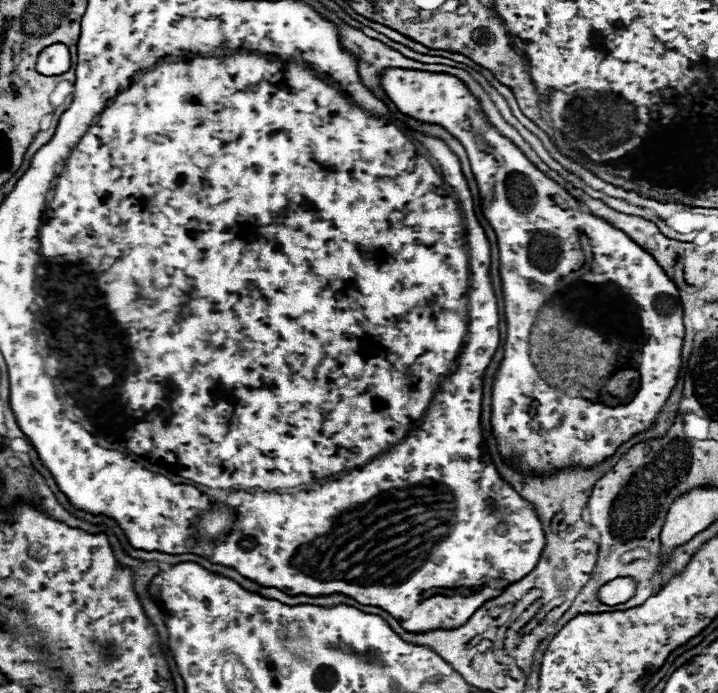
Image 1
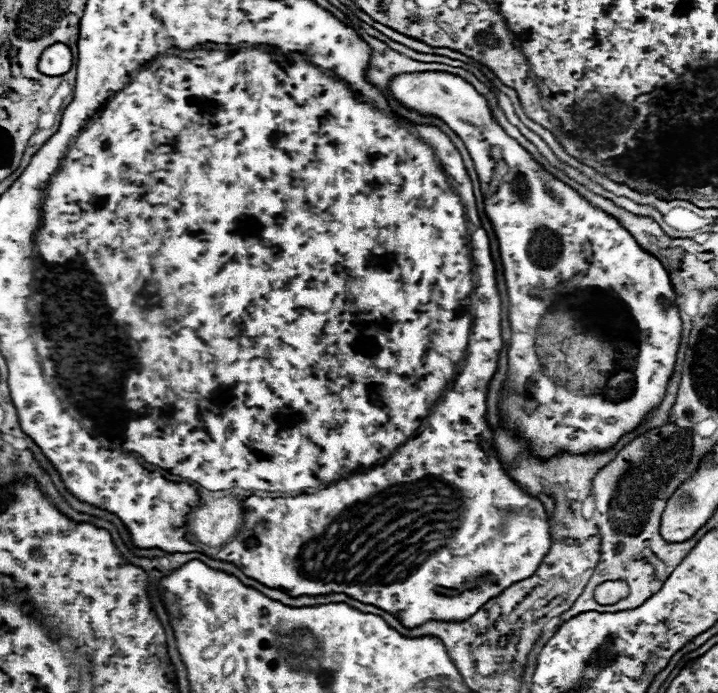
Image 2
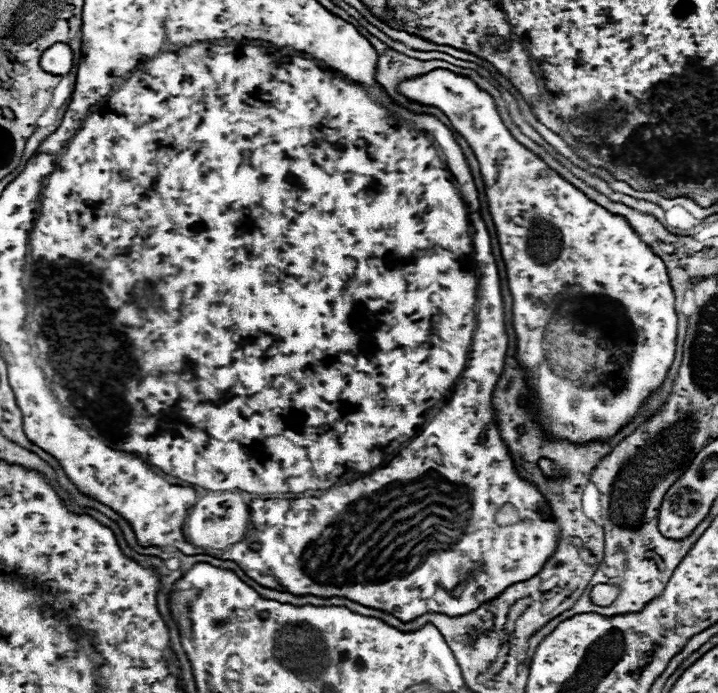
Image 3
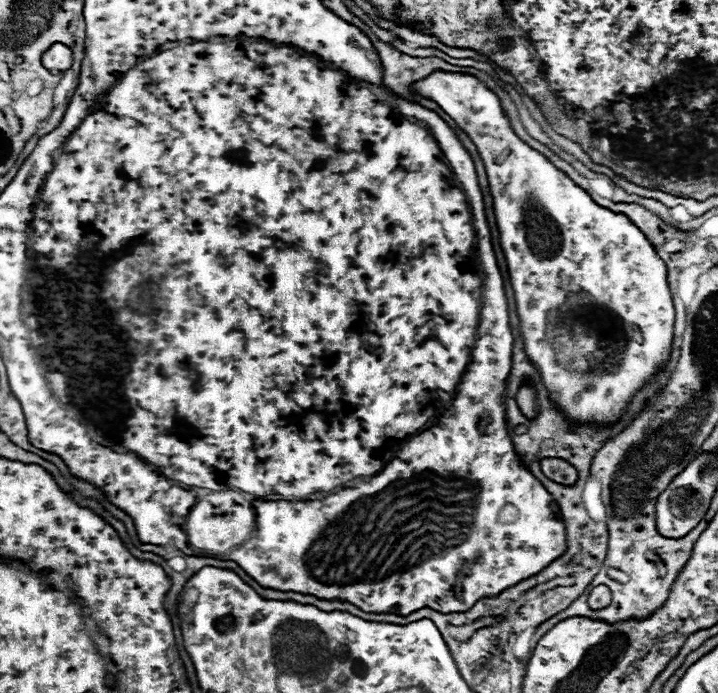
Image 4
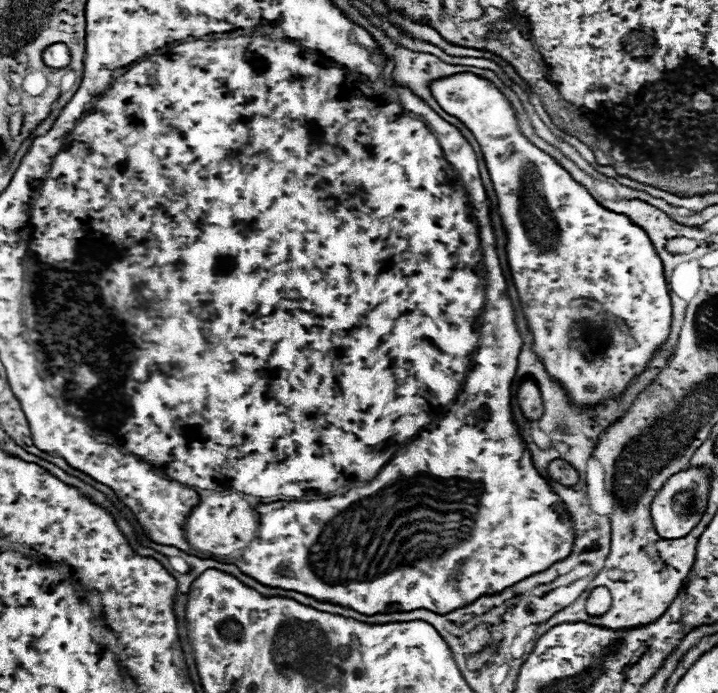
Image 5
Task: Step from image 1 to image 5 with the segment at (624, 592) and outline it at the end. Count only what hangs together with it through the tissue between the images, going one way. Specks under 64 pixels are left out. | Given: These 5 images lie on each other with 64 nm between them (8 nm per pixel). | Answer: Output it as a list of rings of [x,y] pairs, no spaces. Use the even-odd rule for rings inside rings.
[[[598,586],[590,592],[588,600],[586,600],[586,612],[592,614],[592,616],[600,616],[604,612],[608,612],[612,604],[612,598],[610,598],[610,590],[604,588],[604,586]]]

